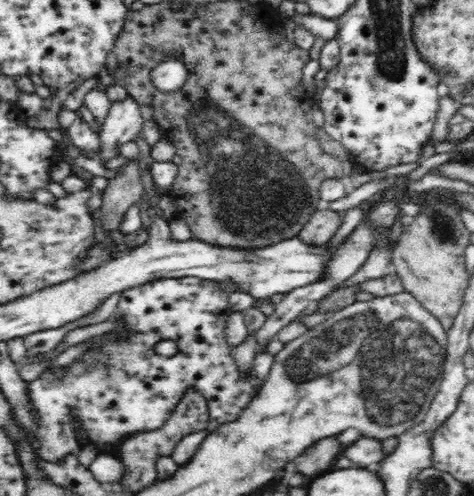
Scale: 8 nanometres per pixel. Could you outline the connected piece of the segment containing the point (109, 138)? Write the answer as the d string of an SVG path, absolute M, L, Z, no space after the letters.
M128 96L122 102L113 103L99 132L102 145L97 159L101 164L116 158L120 146L135 141L144 122L136 99Z

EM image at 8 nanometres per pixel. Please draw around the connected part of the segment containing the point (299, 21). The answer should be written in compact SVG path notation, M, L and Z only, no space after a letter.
M295 12L293 20L297 25L304 27L312 33L314 44L308 51L312 60L319 60L322 46L324 46L328 40L336 38L338 19L324 18L312 12L310 12L310 14L297 14L297 12Z

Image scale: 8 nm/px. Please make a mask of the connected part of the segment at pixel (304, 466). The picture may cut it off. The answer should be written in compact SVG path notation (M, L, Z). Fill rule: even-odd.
M326 438L314 446L308 448L302 456L294 460L297 472L304 476L316 476L322 470L326 470L338 456L340 442L338 438Z

